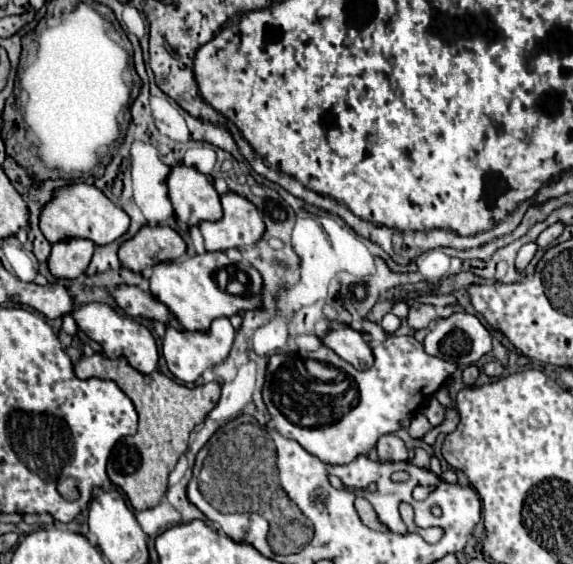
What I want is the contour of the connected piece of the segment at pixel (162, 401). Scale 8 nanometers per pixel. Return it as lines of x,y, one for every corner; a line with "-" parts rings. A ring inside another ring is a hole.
94,353
92,357
80,357
80,361
76,363
76,375
80,379
112,379
132,399
140,417
138,431
136,435
124,437
114,445
112,455
108,459
108,477
114,485
122,487
122,491
128,495
130,505
136,511
156,507
168,489
170,471
176,467
180,455
188,447
190,431
200,421
204,421
208,411
214,409
214,405
218,403
222,389
220,383
212,381
188,387
176,383
160,371
154,371
152,375
142,375
140,371
132,369
124,357
110,361
100,353
-
106,365
114,369
106,369

